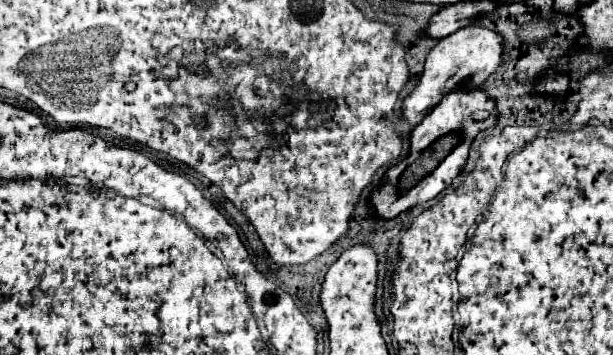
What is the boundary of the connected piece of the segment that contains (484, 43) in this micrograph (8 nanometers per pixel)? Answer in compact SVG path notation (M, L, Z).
M468 25L464 29L458 29L446 37L442 37L436 47L428 53L424 73L420 75L420 83L416 89L406 97L402 115L410 121L410 125L418 125L426 113L430 113L446 93L462 85L466 77L470 77L468 87L476 87L478 83L484 83L500 65L504 55L504 37L502 33L486 27Z

